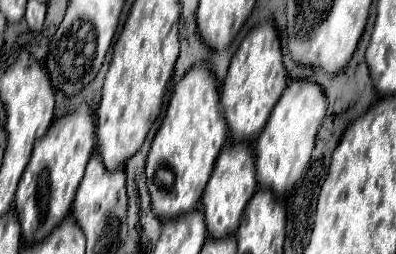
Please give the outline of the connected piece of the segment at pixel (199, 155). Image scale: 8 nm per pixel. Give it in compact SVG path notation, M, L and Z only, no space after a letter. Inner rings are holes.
M196 63L182 81L176 83L146 159L146 185L152 197L152 211L158 217L170 219L190 213L200 201L228 133L218 99L216 77L208 69L208 63Z

